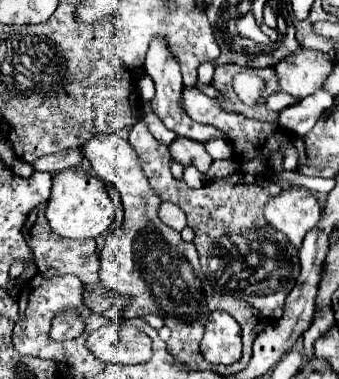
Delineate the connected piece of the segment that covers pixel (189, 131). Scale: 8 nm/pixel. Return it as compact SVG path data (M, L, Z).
M153 39L149 51L147 51L147 59L143 69L147 71L147 75L153 79L155 83L155 97L151 101L153 113L163 121L163 125L171 131L175 131L179 137L187 137L193 141L201 141L205 143L211 137L223 137L219 129L215 129L213 125L203 125L197 121L191 121L191 117L187 117L187 111L183 109L183 81L181 81L181 71L179 71L179 63L171 57L171 53L167 51L165 43L161 39Z

